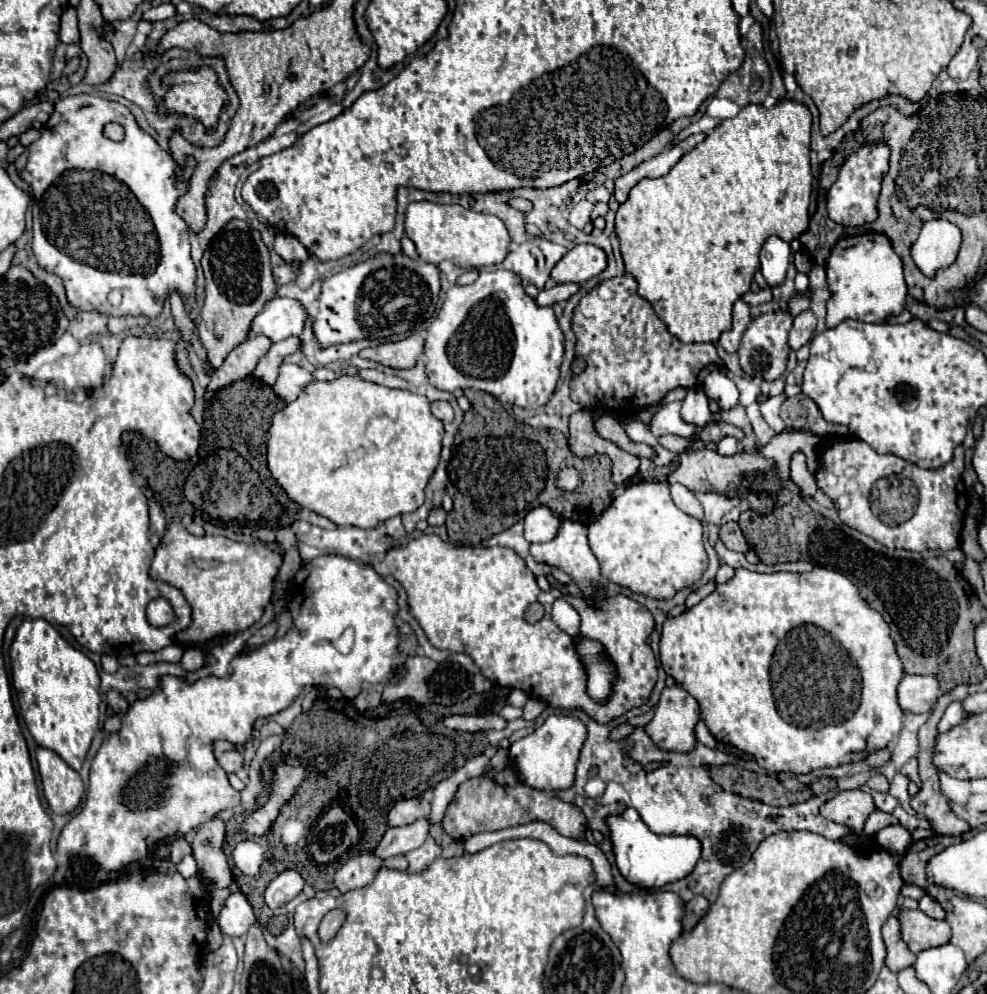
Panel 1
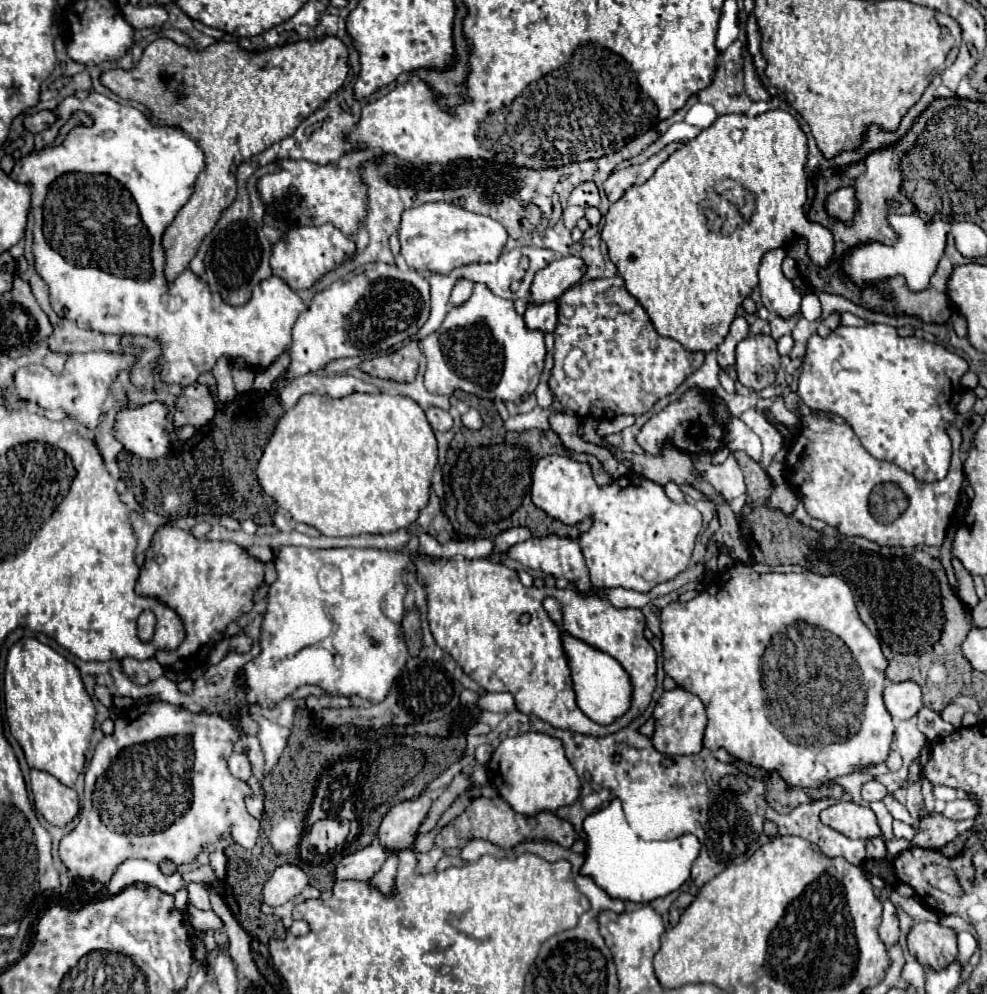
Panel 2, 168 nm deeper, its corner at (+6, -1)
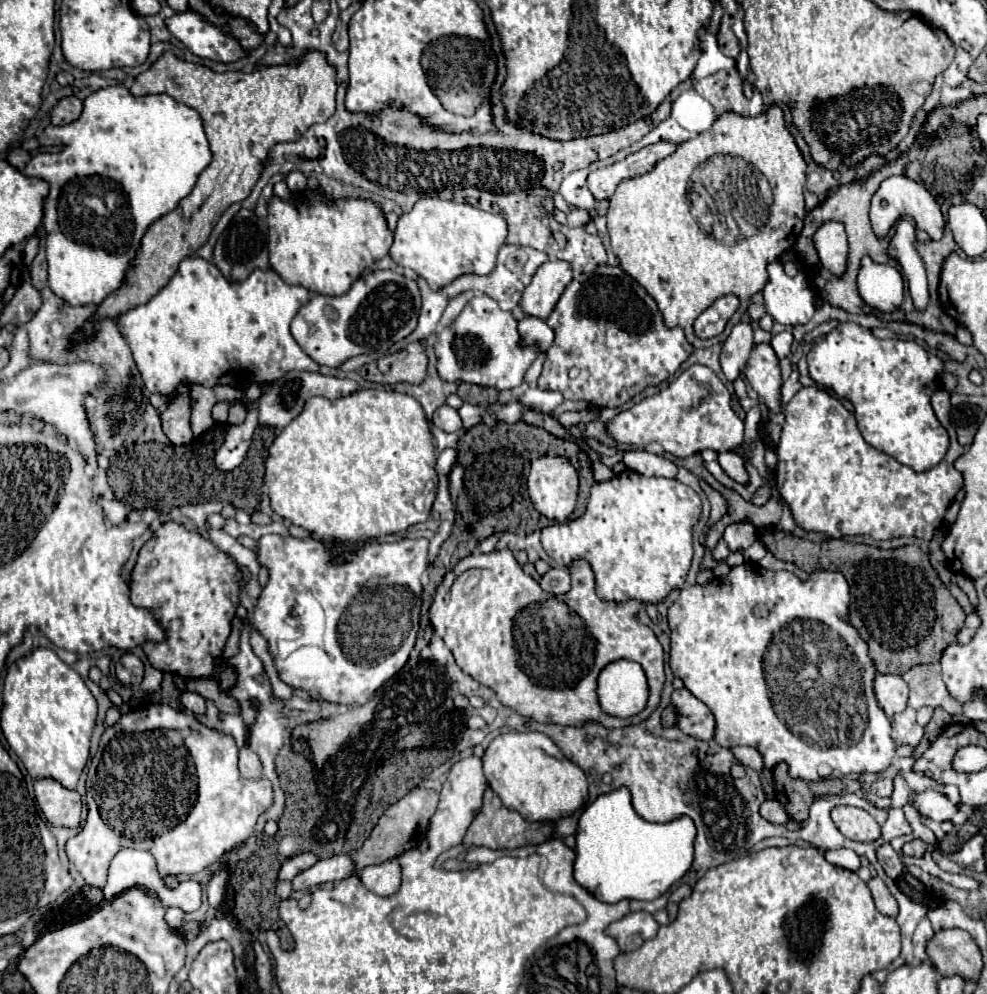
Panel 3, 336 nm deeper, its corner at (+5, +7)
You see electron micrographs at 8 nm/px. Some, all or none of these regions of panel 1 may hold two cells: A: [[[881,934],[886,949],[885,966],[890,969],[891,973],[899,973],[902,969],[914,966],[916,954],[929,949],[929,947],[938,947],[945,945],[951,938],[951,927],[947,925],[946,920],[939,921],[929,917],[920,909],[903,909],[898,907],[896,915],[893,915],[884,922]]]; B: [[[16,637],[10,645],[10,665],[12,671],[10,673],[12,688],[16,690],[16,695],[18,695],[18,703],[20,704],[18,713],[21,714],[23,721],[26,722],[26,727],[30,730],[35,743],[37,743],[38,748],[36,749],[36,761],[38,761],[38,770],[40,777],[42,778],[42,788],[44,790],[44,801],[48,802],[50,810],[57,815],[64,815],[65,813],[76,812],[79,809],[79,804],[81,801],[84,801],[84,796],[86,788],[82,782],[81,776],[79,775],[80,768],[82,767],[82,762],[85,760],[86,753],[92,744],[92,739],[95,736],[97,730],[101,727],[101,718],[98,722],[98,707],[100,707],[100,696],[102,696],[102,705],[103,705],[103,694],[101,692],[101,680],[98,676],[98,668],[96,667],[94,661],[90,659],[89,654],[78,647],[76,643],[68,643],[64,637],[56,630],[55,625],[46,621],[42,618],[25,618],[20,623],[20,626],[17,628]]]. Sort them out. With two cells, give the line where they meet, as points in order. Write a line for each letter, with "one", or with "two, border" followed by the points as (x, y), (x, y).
A: two, border (896, 915), (900, 936), (903, 942), (915, 954)
B: two, border (38, 746), (51, 748), (78, 771)

